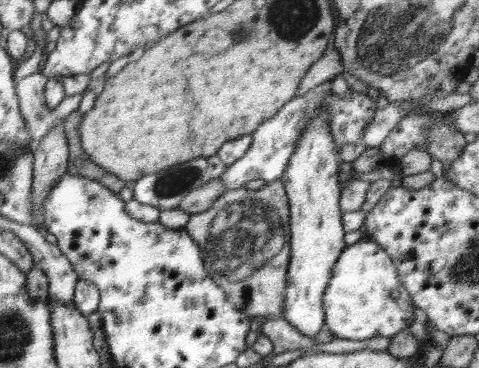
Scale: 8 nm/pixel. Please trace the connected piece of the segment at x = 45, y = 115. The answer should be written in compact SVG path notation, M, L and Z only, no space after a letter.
M39 72L25 77L17 86L19 104L22 105L22 116L25 118L26 129L33 138L30 142L33 150L49 130L53 130L57 126L64 126L67 116L79 109L83 98L83 93L65 97L65 100L55 106L55 109L47 109L44 97L46 81L47 79Z

